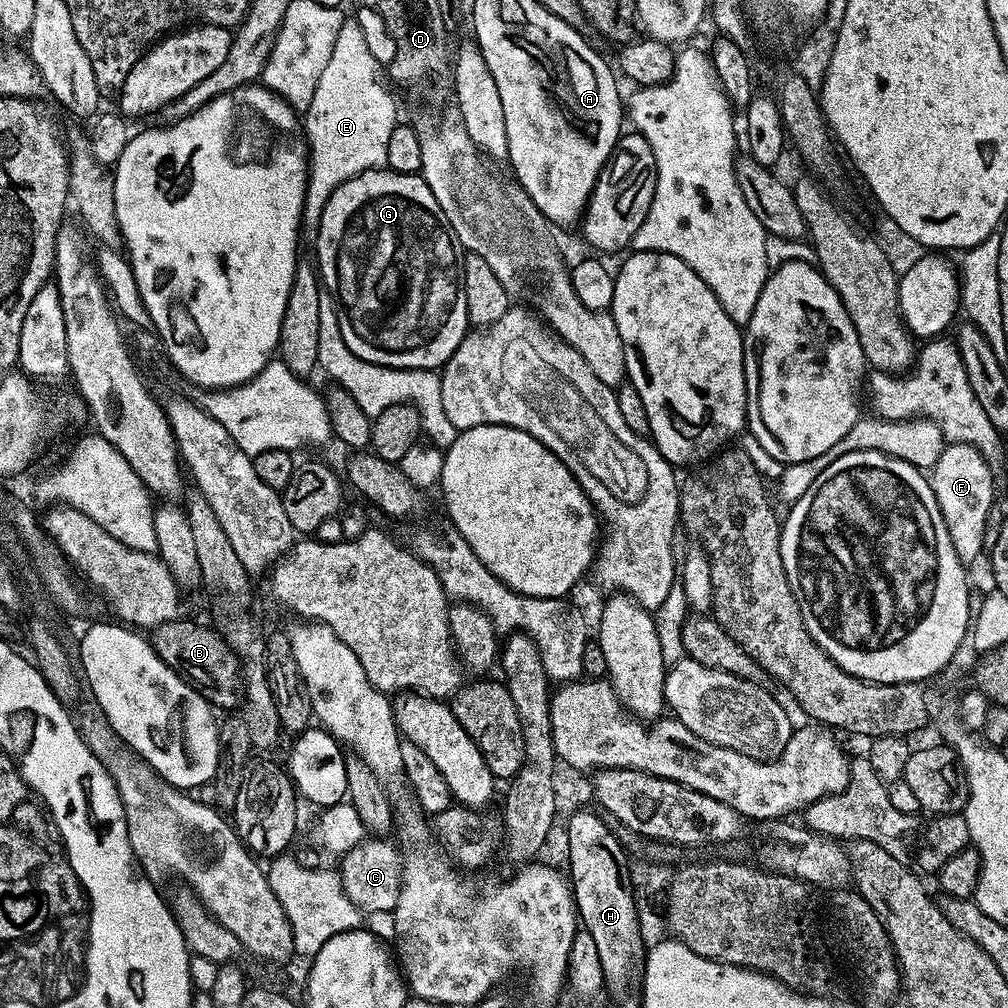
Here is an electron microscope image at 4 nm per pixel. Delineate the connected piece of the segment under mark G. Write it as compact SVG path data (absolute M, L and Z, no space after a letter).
M379 170L364 172L346 182L330 198L325 207L324 217L321 220L319 236L315 240L314 249L320 254L318 273L323 287L327 289L340 313L339 326L346 346L360 360L368 364L376 364L380 368L402 368L405 370L440 370L454 358L454 354L462 346L462 342L470 335L470 321L466 294L462 279L462 260L458 253L458 241L452 234L452 227L448 224L442 206L438 206L438 198L430 190L423 175L404 176L401 172Z

